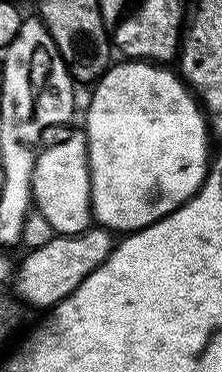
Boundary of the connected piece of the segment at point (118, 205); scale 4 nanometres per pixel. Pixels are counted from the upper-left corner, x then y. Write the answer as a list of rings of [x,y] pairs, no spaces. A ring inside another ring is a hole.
[[[123,59],[120,62],[120,65],[112,64],[94,86],[95,94],[87,105],[85,132],[87,158],[91,164],[91,212],[94,220],[108,231],[130,235],[168,217],[199,192],[205,169],[199,166],[191,149],[203,141],[205,117],[188,86],[178,76],[175,78],[167,67],[146,59]]]

